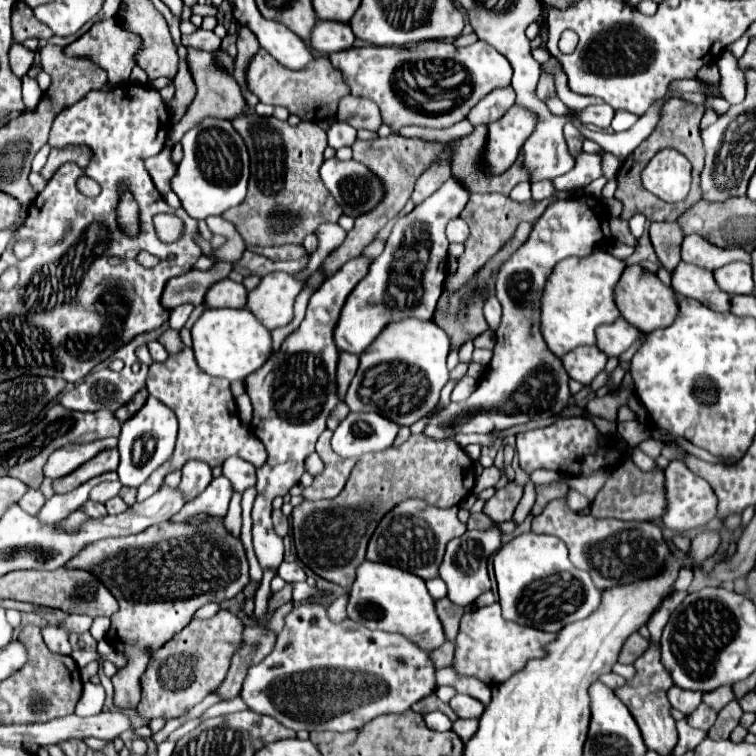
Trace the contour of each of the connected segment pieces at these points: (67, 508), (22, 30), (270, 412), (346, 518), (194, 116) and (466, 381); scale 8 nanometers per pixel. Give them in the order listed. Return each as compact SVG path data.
M106 472L106 474L102 474L102 476L96 476L96 478L88 480L88 482L84 482L82 486L74 488L74 490L68 492L68 494L54 494L54 496L44 504L44 508L40 510L38 518L40 518L42 522L60 522L60 520L64 520L68 514L72 514L74 510L78 510L78 508L82 506L82 502L88 500L90 490L92 490L96 484L104 482L104 480L118 480L118 474L116 474L116 472Z
M18 2L12 12L12 30L14 40L24 42L26 38L52 38L54 32L36 20L32 8L26 2Z
M360 254L348 260L336 274L332 274L320 286L320 290L310 296L302 324L282 342L280 350L260 370L256 370L256 374L246 378L246 392L252 398L254 408L250 428L254 428L254 436L262 440L268 452L268 462L258 470L258 494L252 508L254 550L264 570L278 568L284 556L282 538L272 528L272 500L276 496L284 496L294 484L300 482L300 476L306 470L304 460L314 452L318 436L326 430L328 414L340 402L336 398L338 348L334 344L332 332L340 318L346 296L368 274L370 264L372 260Z
M422 434L410 436L402 446L364 454L350 474L344 490L330 500L304 500L292 512L298 558L320 578L350 588L354 566L364 562L368 540L378 522L400 502L420 498L430 506L458 506L474 488L474 464L452 438L432 442Z
M188 50L188 66L190 66L190 72L192 72L192 78L198 86L198 92L196 92L196 98L190 102L186 114L182 116L182 120L178 124L172 126L170 134L168 134L168 140L166 140L166 146L174 146L182 140L182 136L198 126L204 118L212 116L212 118L226 118L226 120L232 120L236 116L242 114L242 110L246 108L246 100L240 92L240 86L238 82L234 80L234 76L230 76L228 72L220 70L220 66L216 66L214 62L214 56L210 52L202 52L202 50Z
M464 376L456 386L454 386L454 390L452 390L452 402L458 402L458 400L466 400L474 390L476 390L476 380L474 378L470 378L470 376Z

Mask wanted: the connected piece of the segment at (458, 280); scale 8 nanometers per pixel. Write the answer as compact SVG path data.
M496 192L472 194L468 206L464 208L464 216L462 216L464 222L470 226L470 236L464 242L464 254L458 258L458 270L452 276L448 276L448 282L446 282L448 292L454 292L460 286L464 286L464 282L468 282L468 278L472 278L472 274L476 274L476 270L480 270L480 266L484 266L484 262L488 262L488 258L492 258L500 250L500 246L504 246L504 242L508 242L508 238L512 238L512 234L520 222L524 222L524 220L536 222L550 202L554 202L554 198L540 200L540 202L528 200L528 202L520 204L520 202L510 200L504 194L496 194Z

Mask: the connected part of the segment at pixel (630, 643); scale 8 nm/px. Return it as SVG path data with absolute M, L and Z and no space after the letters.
M636 632L636 634L632 634L632 636L624 642L618 662L620 662L620 664L634 664L636 658L640 658L646 650L648 650L648 642Z

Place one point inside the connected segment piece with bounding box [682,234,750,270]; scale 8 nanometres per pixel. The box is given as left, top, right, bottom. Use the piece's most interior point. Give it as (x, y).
(695, 250)

